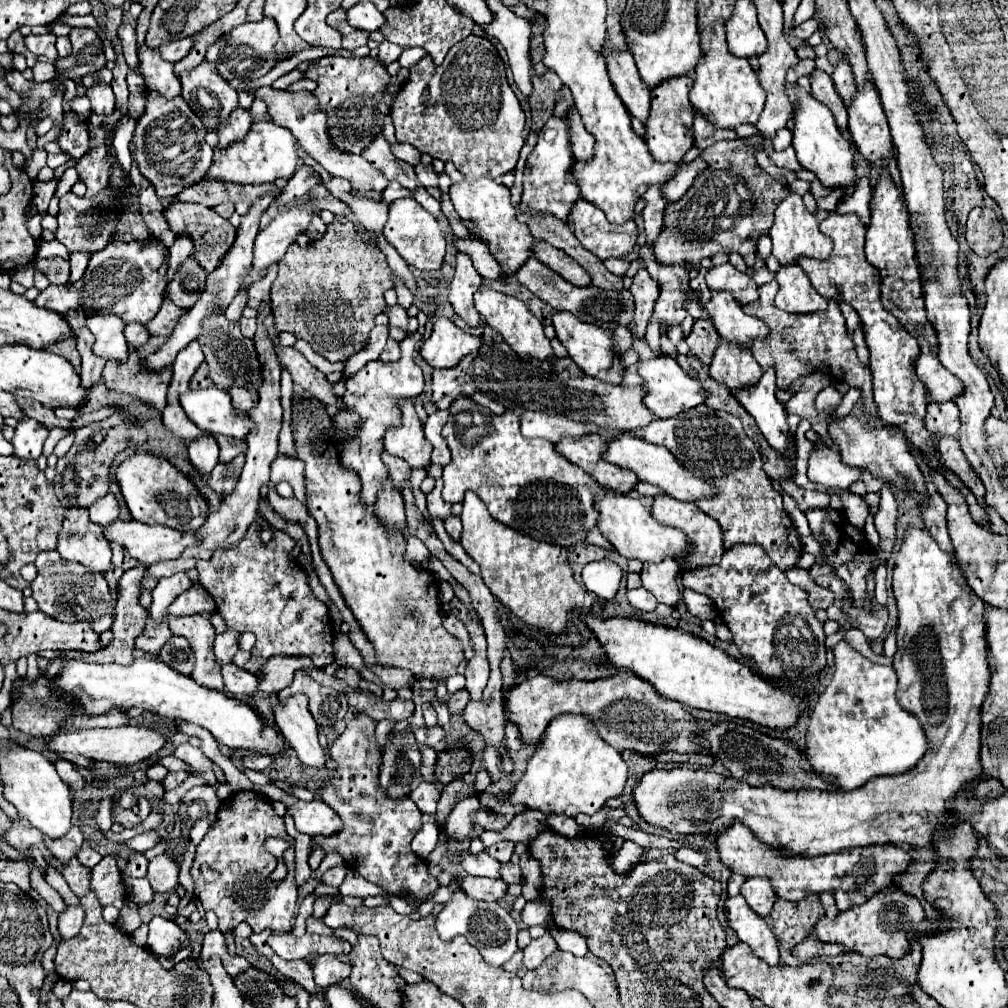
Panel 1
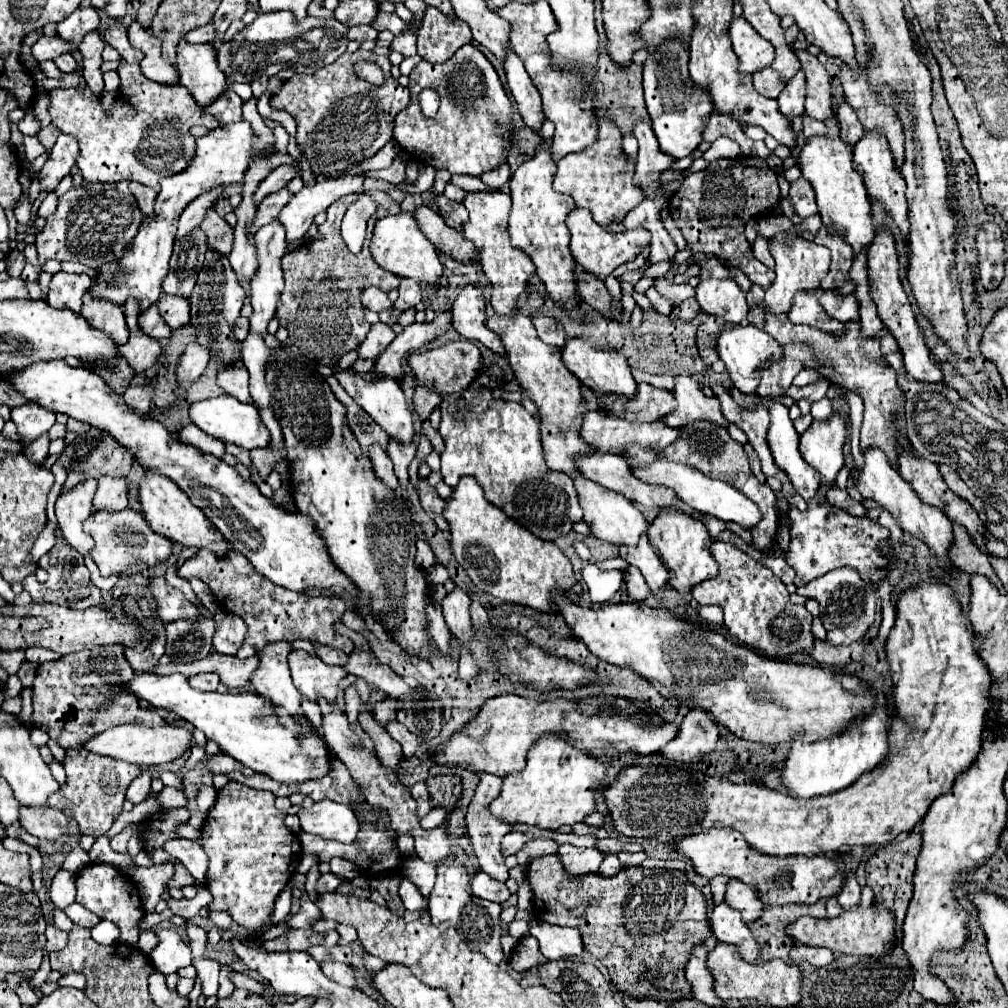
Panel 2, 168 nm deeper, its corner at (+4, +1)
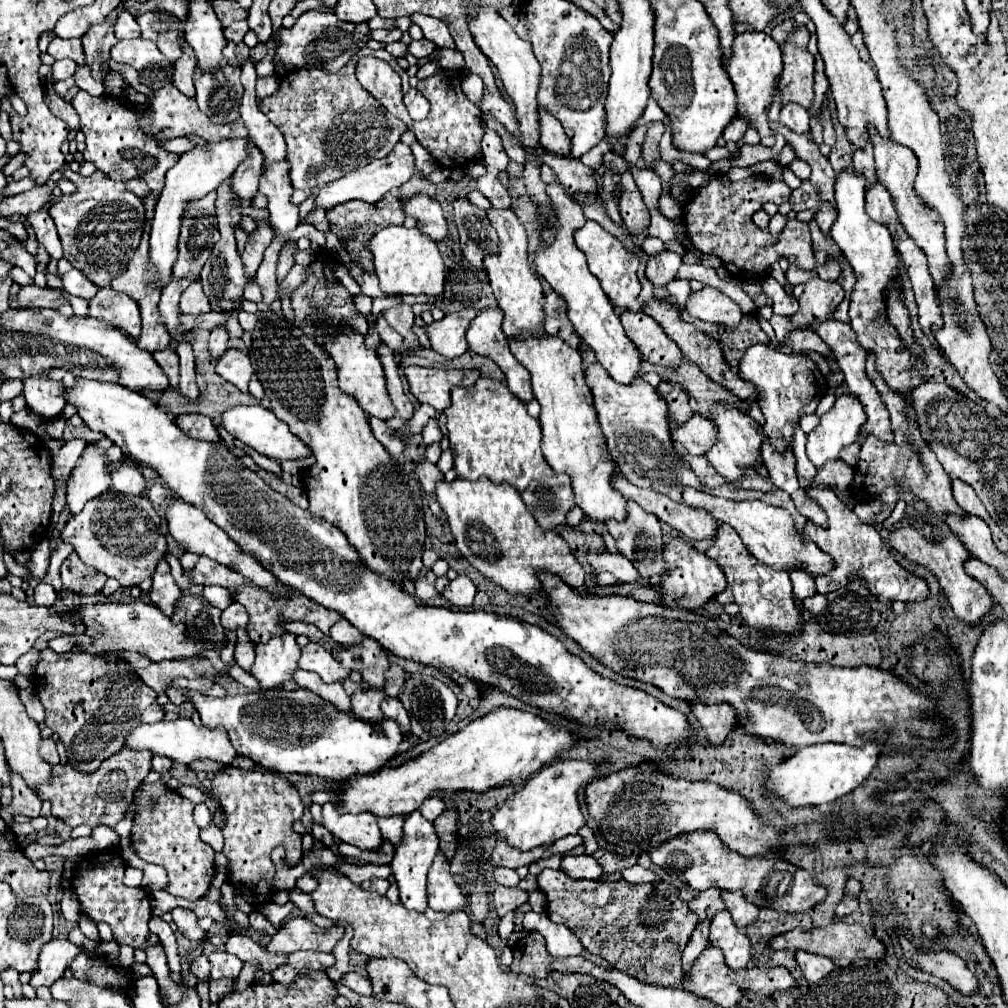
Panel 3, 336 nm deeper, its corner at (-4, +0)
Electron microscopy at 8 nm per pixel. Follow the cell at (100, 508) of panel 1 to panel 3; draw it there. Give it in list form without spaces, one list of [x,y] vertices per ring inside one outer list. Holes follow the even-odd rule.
[[[123,462],[119,468],[113,470],[113,484],[111,484],[111,488],[115,492],[141,494],[147,488],[147,480],[143,478],[139,466]]]

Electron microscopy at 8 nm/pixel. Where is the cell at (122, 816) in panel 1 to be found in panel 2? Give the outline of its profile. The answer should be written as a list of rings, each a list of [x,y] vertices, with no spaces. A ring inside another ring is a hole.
[[[69,749],[63,767],[67,773],[67,781],[55,795],[51,795],[51,807],[69,809],[75,821],[79,823],[83,835],[97,837],[101,833],[107,833],[117,815],[123,811],[125,791],[129,783],[141,773],[141,767],[127,761],[91,753],[87,749]]]

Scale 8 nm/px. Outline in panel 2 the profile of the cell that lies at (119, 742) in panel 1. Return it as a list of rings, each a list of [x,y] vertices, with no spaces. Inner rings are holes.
[[[117,725],[107,731],[101,731],[93,735],[87,743],[85,749],[93,751],[97,755],[107,755],[113,759],[129,761],[141,767],[149,765],[159,765],[177,759],[183,755],[189,747],[193,745],[193,737],[185,727],[175,727],[175,725],[163,725],[163,727],[143,727],[143,725]]]

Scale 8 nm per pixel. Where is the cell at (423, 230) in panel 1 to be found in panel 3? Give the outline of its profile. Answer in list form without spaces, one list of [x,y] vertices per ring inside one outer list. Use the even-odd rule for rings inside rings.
[[[389,226],[377,232],[369,246],[375,262],[375,274],[379,278],[379,286],[385,296],[395,294],[425,294],[425,296],[441,296],[445,284],[445,266],[439,254],[437,242],[423,234],[419,228],[405,226]]]

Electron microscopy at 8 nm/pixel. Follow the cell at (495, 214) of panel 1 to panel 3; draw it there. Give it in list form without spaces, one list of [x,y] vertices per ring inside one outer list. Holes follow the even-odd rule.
[[[491,208],[487,212],[491,226],[497,230],[501,240],[501,252],[497,256],[487,256],[485,268],[487,276],[493,288],[493,294],[497,298],[499,308],[503,310],[503,334],[507,338],[519,338],[519,336],[545,336],[545,312],[543,312],[543,284],[541,278],[531,270],[529,254],[527,254],[527,234],[519,218],[513,210],[497,210]]]

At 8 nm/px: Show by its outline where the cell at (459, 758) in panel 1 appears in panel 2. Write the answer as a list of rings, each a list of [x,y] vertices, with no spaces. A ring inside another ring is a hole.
[[[435,775],[435,777],[429,777],[425,783],[431,793],[431,807],[445,805],[451,811],[455,801],[461,797],[459,775]]]

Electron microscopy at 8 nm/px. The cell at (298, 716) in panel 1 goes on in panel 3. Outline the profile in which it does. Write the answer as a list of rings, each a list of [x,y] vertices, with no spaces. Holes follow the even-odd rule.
[[[293,634],[273,636],[265,644],[255,644],[255,664],[251,674],[261,682],[263,688],[277,688],[291,680],[291,672],[297,668],[301,648]]]

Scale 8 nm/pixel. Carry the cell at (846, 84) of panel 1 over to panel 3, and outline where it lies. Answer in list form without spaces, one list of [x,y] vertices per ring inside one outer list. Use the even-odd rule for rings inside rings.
[[[867,142],[865,148],[861,150],[855,150],[855,156],[853,156],[853,168],[857,174],[865,176],[867,180],[867,186],[873,186],[877,176],[875,176],[875,162],[873,162],[873,144]]]

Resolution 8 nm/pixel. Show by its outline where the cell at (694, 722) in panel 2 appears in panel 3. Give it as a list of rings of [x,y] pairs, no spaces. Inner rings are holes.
[[[695,702],[693,714],[697,716],[699,724],[703,726],[711,746],[723,744],[725,736],[731,732],[731,728],[737,722],[737,710],[727,702],[719,702],[719,704]]]

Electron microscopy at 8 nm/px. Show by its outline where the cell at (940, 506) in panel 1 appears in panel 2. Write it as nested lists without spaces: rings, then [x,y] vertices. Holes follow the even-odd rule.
[[[953,521],[953,537],[955,537],[953,545],[949,547],[949,559],[951,559],[953,567],[957,567],[969,575],[971,573],[987,575],[997,587],[1001,587],[997,575],[991,571],[987,555],[973,543],[967,529],[963,525],[959,525],[957,521]]]

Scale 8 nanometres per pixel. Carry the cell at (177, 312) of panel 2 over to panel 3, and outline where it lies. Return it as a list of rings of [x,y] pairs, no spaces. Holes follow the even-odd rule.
[[[193,282],[183,294],[181,294],[181,312],[183,314],[205,314],[211,312],[211,304],[207,300],[207,296],[203,294],[201,282]]]

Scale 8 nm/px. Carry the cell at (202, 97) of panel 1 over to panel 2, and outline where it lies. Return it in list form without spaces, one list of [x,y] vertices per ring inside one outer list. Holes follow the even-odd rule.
[[[179,41],[177,65],[179,83],[193,95],[195,103],[205,109],[227,89],[227,79],[217,67],[215,47],[189,45]]]

